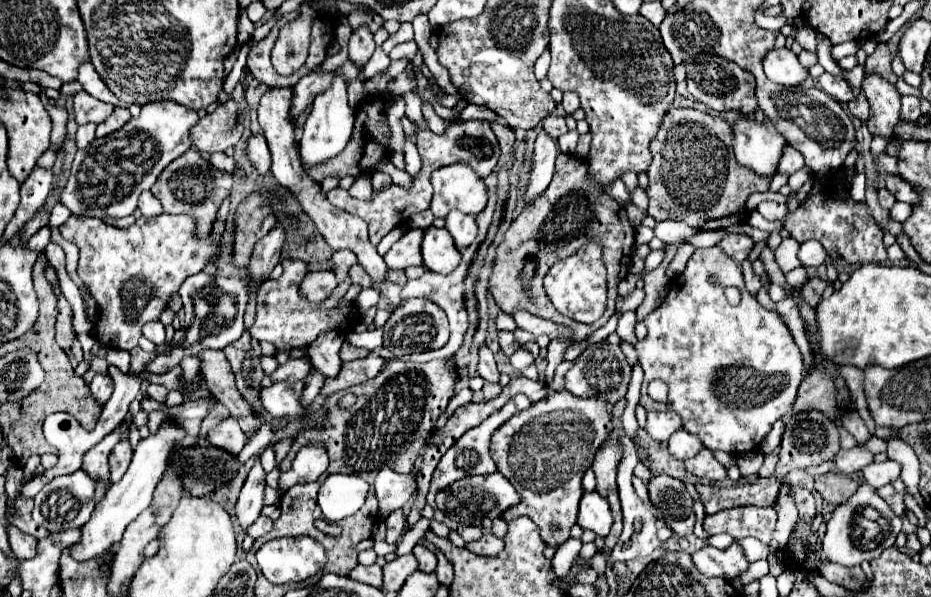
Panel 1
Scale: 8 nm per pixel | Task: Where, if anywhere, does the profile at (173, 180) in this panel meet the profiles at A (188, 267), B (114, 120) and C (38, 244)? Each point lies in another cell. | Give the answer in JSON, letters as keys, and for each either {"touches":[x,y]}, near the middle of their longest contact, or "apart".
{"A":{"touches":[193,217]},"B":"apart","C":"apart"}

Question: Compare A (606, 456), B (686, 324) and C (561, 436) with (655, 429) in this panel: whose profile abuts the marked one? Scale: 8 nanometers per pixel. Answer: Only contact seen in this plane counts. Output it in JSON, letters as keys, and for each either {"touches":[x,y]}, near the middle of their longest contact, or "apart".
{"A":"apart","B":{"touches":[670,410]},"C":"apart"}

